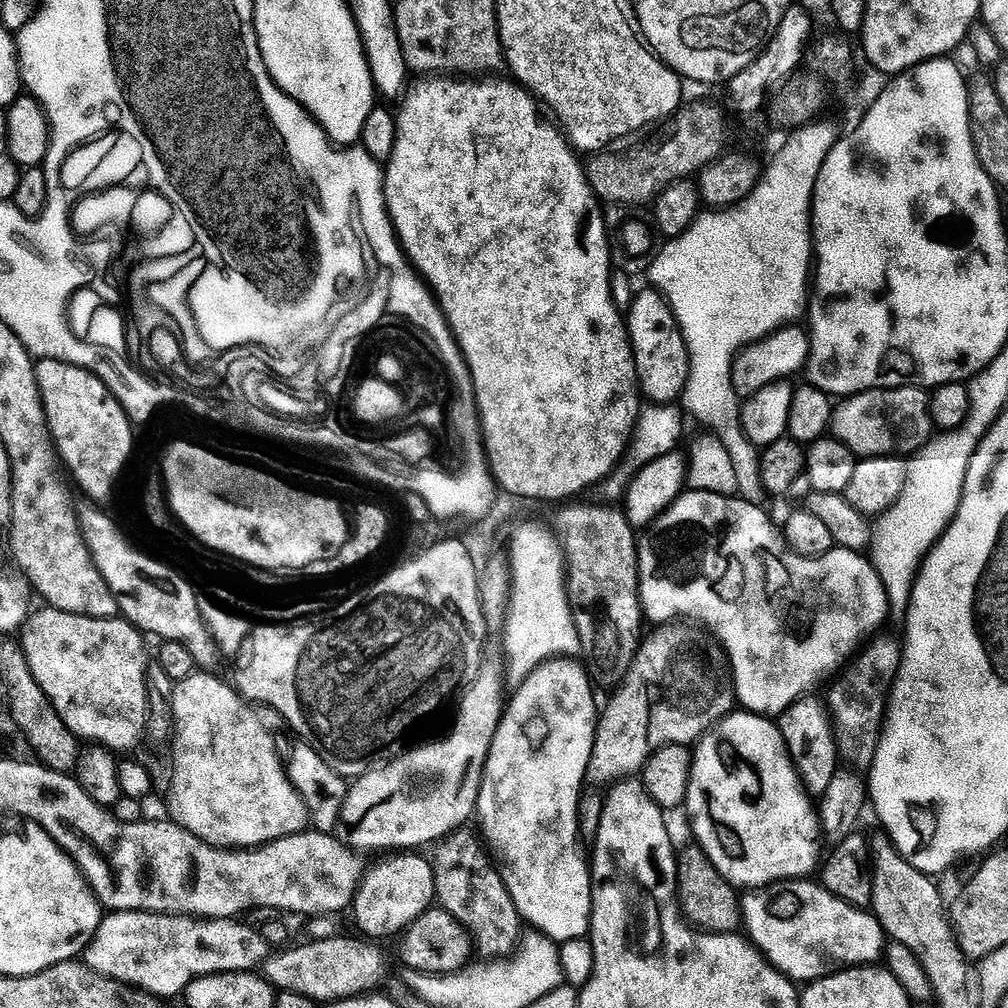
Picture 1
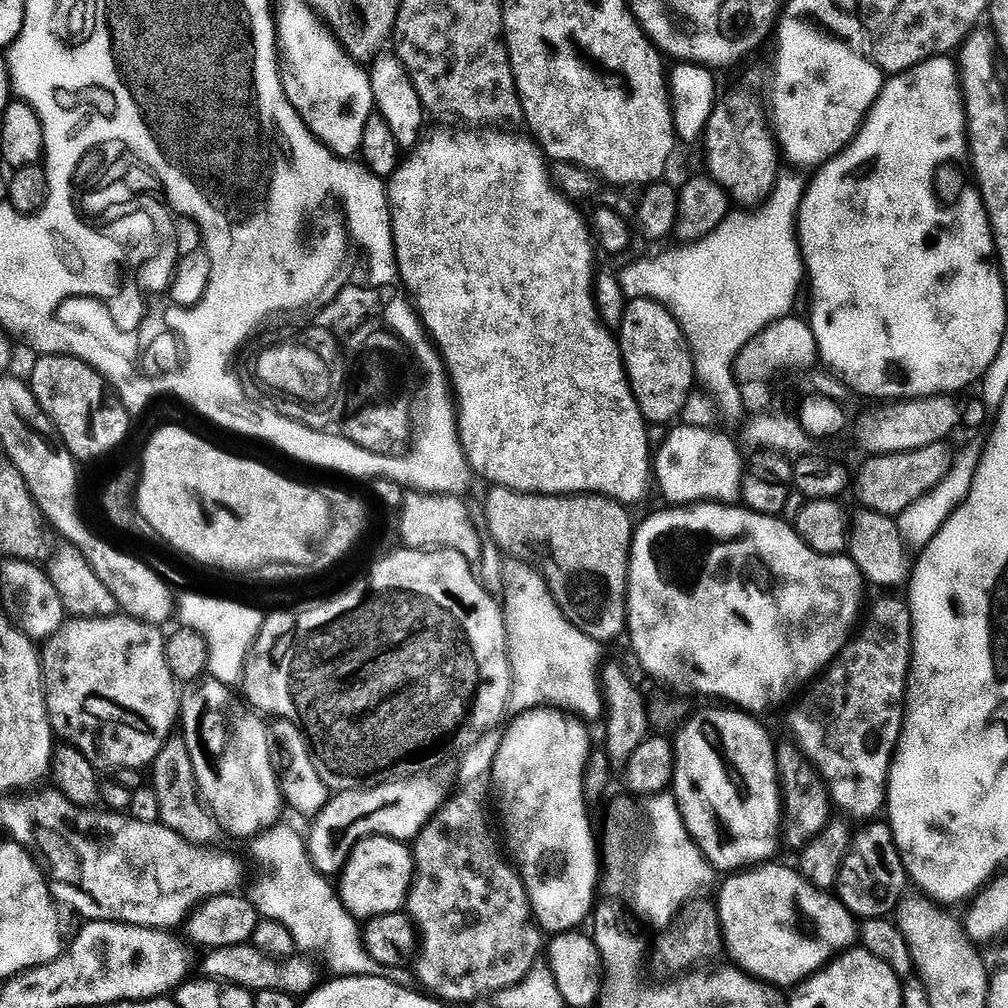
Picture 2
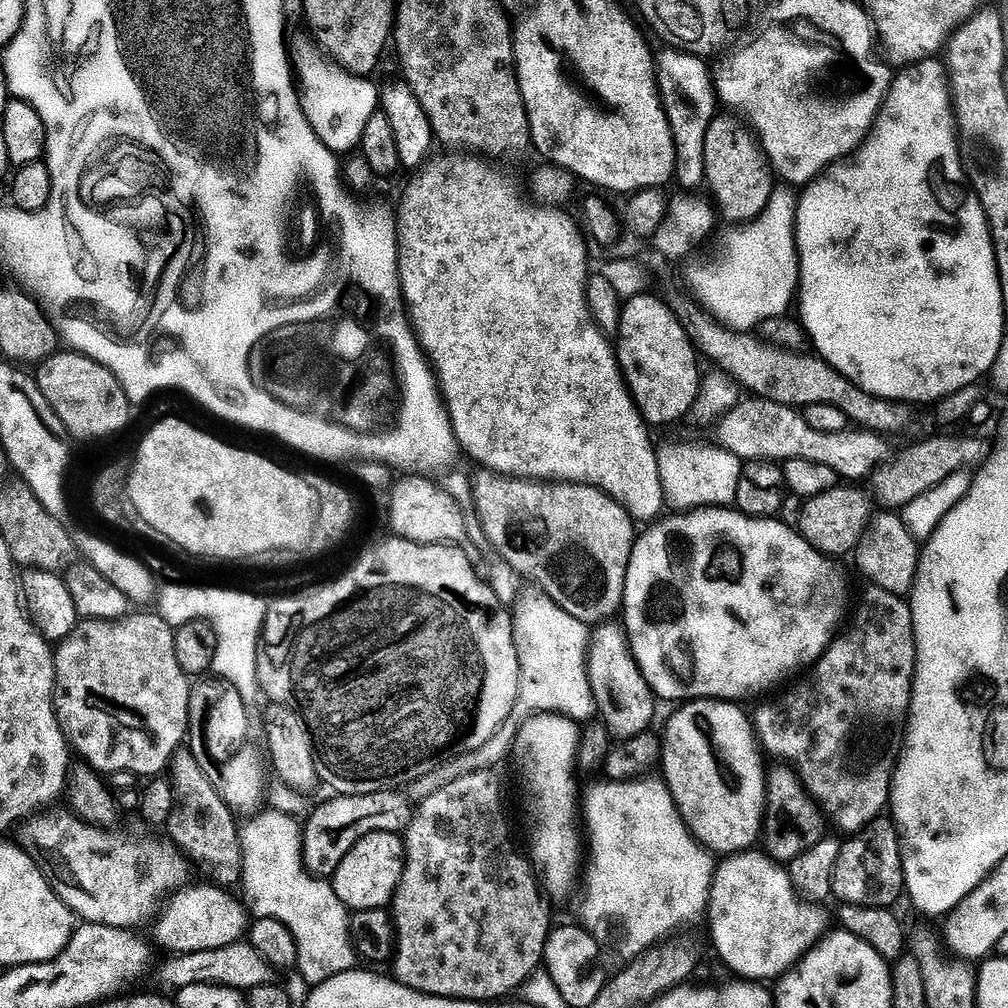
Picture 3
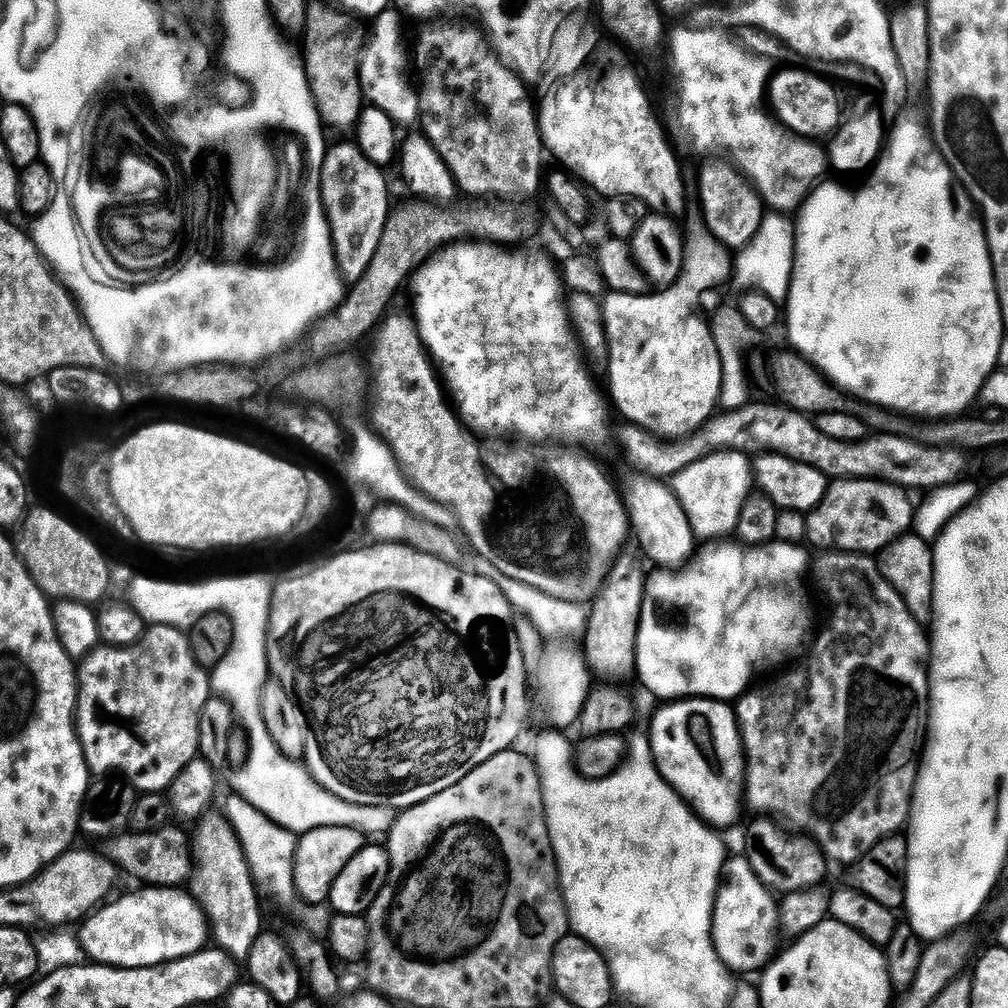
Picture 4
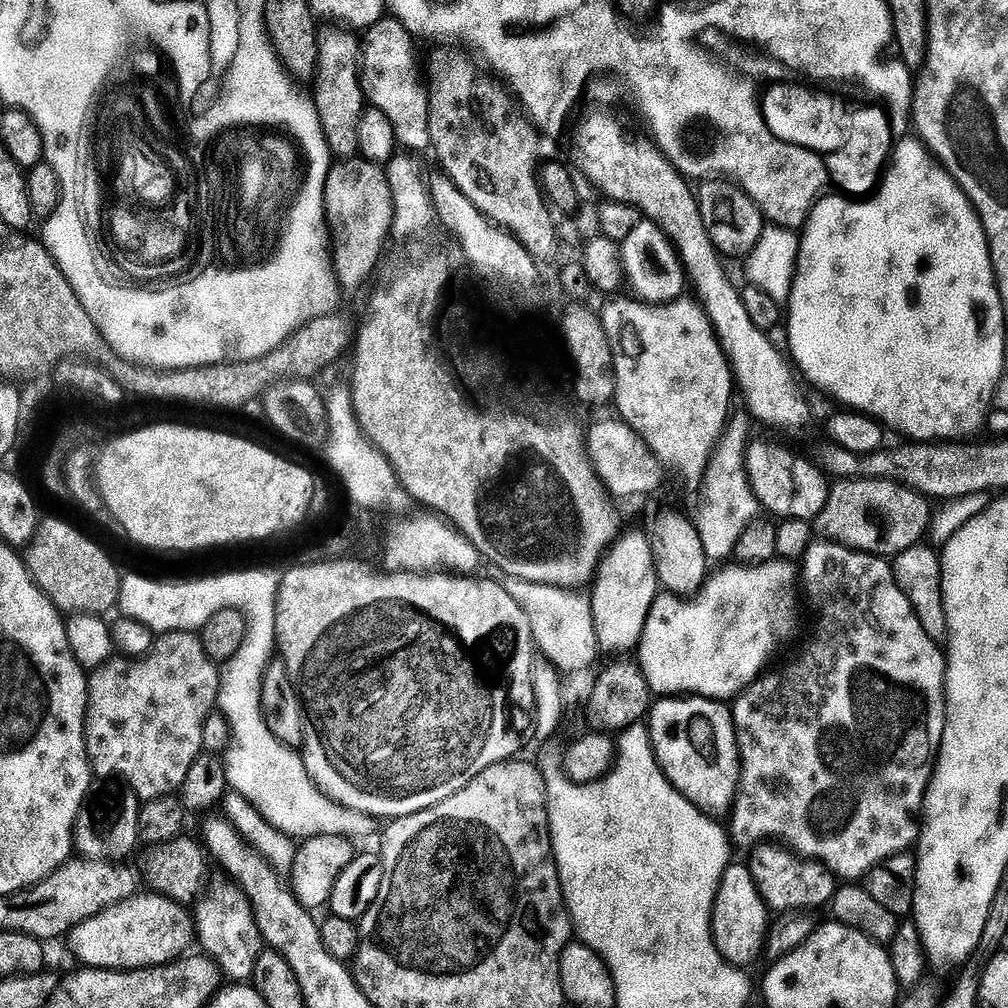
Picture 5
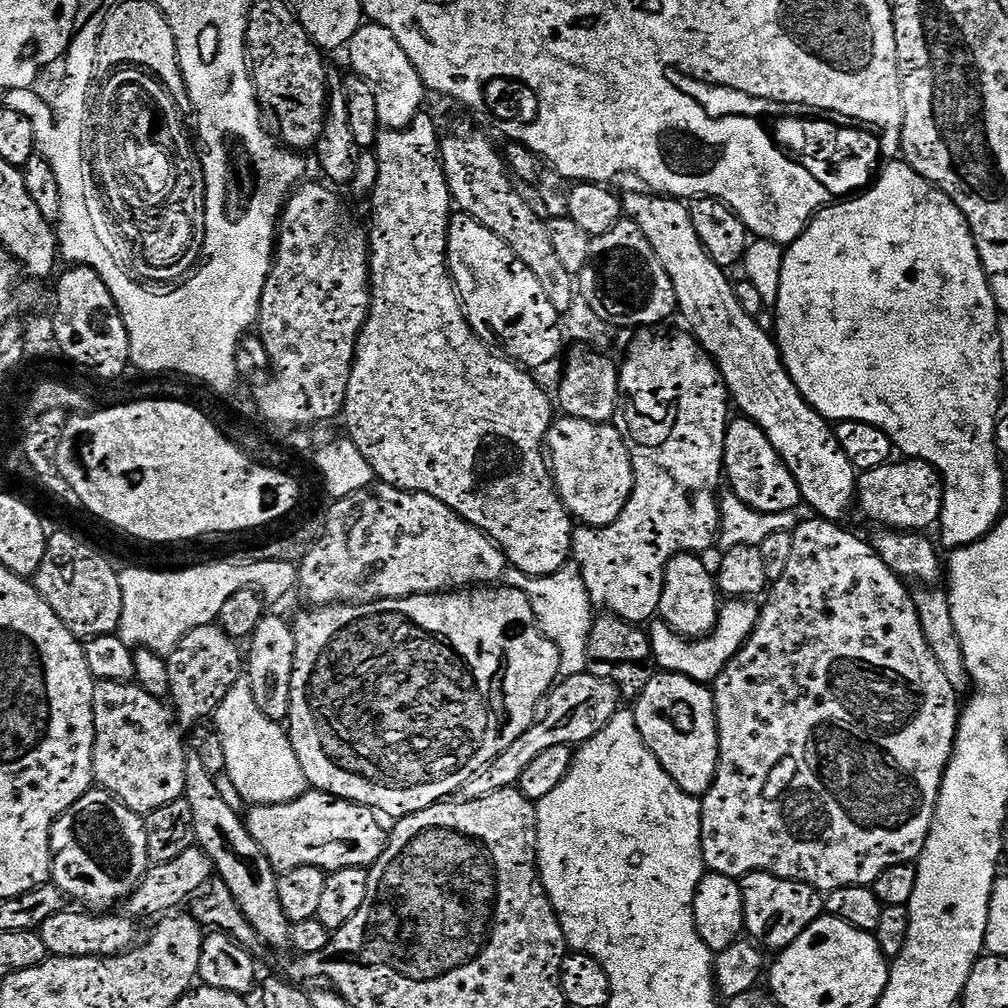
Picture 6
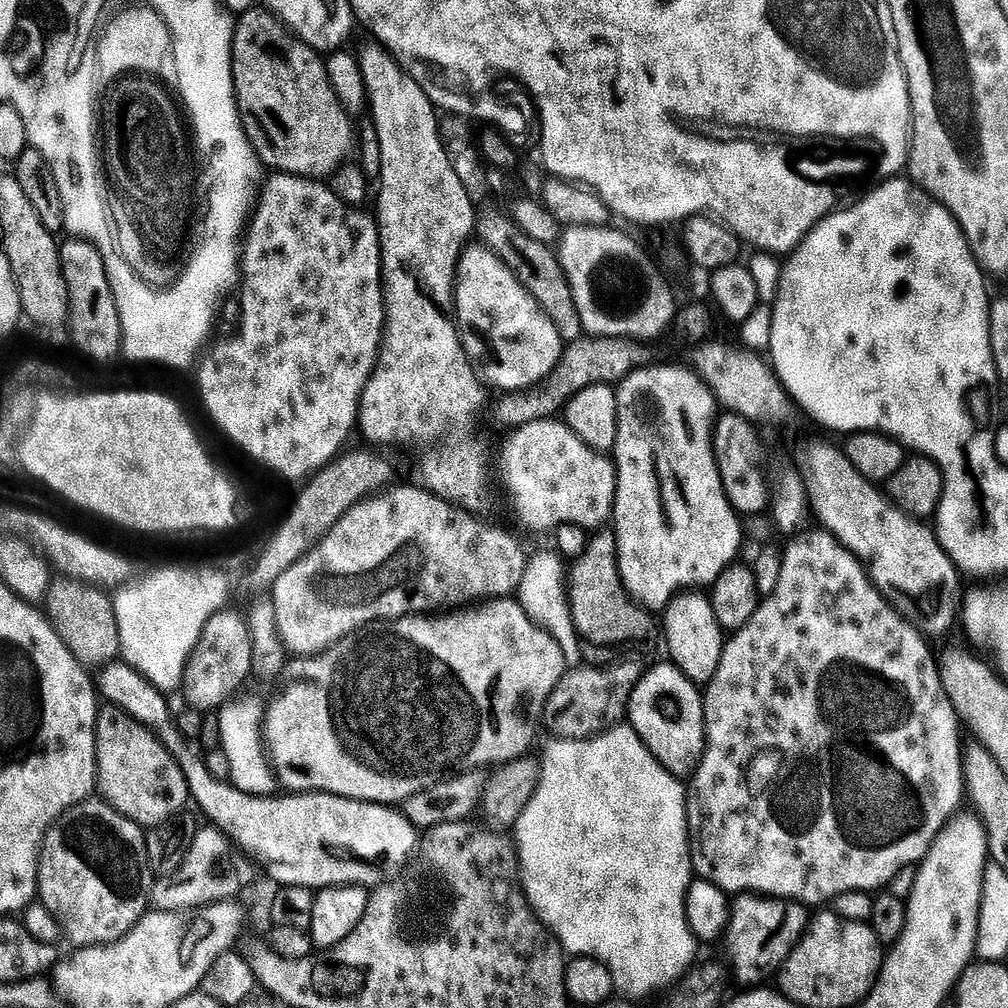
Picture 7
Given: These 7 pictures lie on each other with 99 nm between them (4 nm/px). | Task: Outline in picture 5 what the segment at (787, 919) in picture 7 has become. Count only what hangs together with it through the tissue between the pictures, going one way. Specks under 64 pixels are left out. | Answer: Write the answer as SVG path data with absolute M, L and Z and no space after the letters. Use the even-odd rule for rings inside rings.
M768 842L763 846L751 849L749 860L746 860L748 872L760 892L761 899L773 913L804 914L807 908L820 908L831 905L838 887L837 877L827 868L797 858L791 851Z

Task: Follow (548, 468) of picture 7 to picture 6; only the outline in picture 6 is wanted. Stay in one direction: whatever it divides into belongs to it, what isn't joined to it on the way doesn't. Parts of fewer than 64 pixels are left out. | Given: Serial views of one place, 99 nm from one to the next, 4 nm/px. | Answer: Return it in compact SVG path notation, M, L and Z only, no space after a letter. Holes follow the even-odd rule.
M573 416L553 423L546 439L552 479L565 509L587 527L605 528L617 520L633 492L635 476L629 443L613 423L579 420Z

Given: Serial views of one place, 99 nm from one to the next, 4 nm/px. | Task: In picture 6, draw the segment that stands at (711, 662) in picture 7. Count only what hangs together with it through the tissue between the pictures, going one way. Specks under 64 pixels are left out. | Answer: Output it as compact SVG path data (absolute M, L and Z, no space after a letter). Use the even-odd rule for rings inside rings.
M681 554L668 563L664 571L664 589L660 599L658 616L663 623L685 638L703 638L716 626L716 617L722 607L716 601L718 589L713 569L703 564L696 554Z

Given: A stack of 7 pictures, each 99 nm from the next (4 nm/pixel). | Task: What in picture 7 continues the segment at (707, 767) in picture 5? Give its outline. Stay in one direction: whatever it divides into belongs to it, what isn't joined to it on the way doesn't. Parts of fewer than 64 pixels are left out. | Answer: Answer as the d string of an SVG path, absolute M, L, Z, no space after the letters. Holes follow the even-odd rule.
M671 662L645 671L629 698L627 719L654 758L677 778L688 778L704 755L704 698L701 689Z

